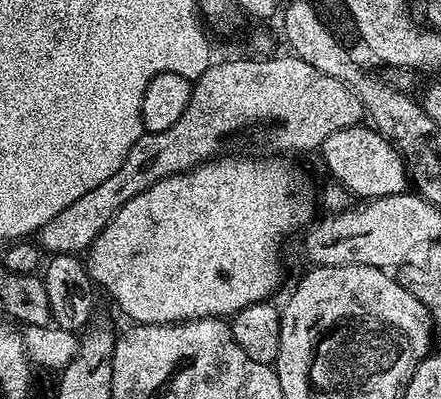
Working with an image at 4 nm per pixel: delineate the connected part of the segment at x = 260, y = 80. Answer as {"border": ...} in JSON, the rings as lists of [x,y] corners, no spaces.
{"border":[[[285,55],[286,57],[266,57],[263,61],[218,61],[215,60],[198,77],[193,78],[190,90],[190,102],[184,107],[184,115],[168,127],[168,131],[156,131],[155,133],[143,132],[136,143],[132,143],[132,151],[124,155],[124,163],[113,173],[92,187],[60,211],[44,227],[38,230],[36,241],[47,254],[73,253],[82,255],[90,248],[90,244],[112,223],[116,211],[128,203],[136,195],[148,191],[160,179],[168,179],[177,173],[187,173],[202,165],[206,161],[215,160],[219,155],[225,154],[226,149],[233,141],[239,141],[242,145],[266,145],[271,154],[294,155],[290,153],[306,153],[309,149],[321,150],[322,144],[328,139],[328,135],[336,135],[336,131],[344,131],[348,127],[359,124],[364,117],[362,101],[353,93],[347,85],[332,79],[332,75],[324,75],[324,71],[316,71],[316,67],[308,67],[298,57]]]}

